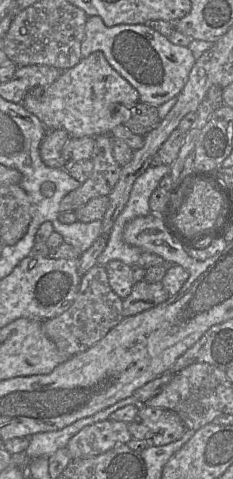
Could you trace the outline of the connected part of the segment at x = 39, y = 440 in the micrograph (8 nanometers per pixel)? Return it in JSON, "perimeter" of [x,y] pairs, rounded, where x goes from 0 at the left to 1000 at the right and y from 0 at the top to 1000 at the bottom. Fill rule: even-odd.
{"perimeter":[[[489,843],[262,898],[142,906],[120,914],[124,931],[107,946],[133,962],[176,954],[206,956],[253,937],[283,935],[296,919],[352,894],[468,875],[494,858]]]}

